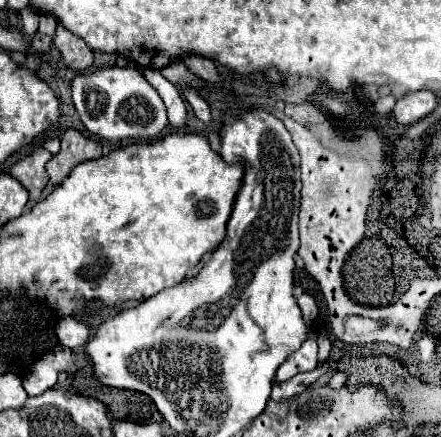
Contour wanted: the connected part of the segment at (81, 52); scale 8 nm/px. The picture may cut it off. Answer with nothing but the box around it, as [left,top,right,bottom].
[55,23,95,73]

